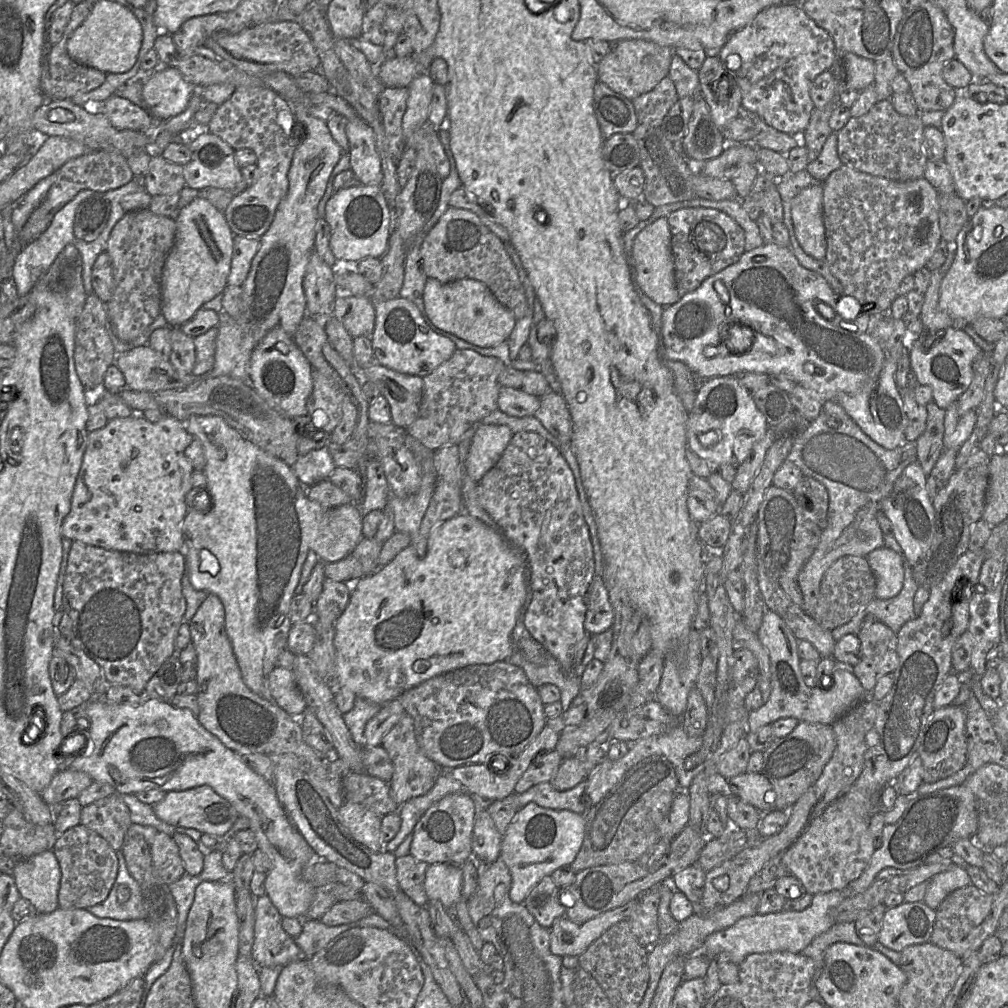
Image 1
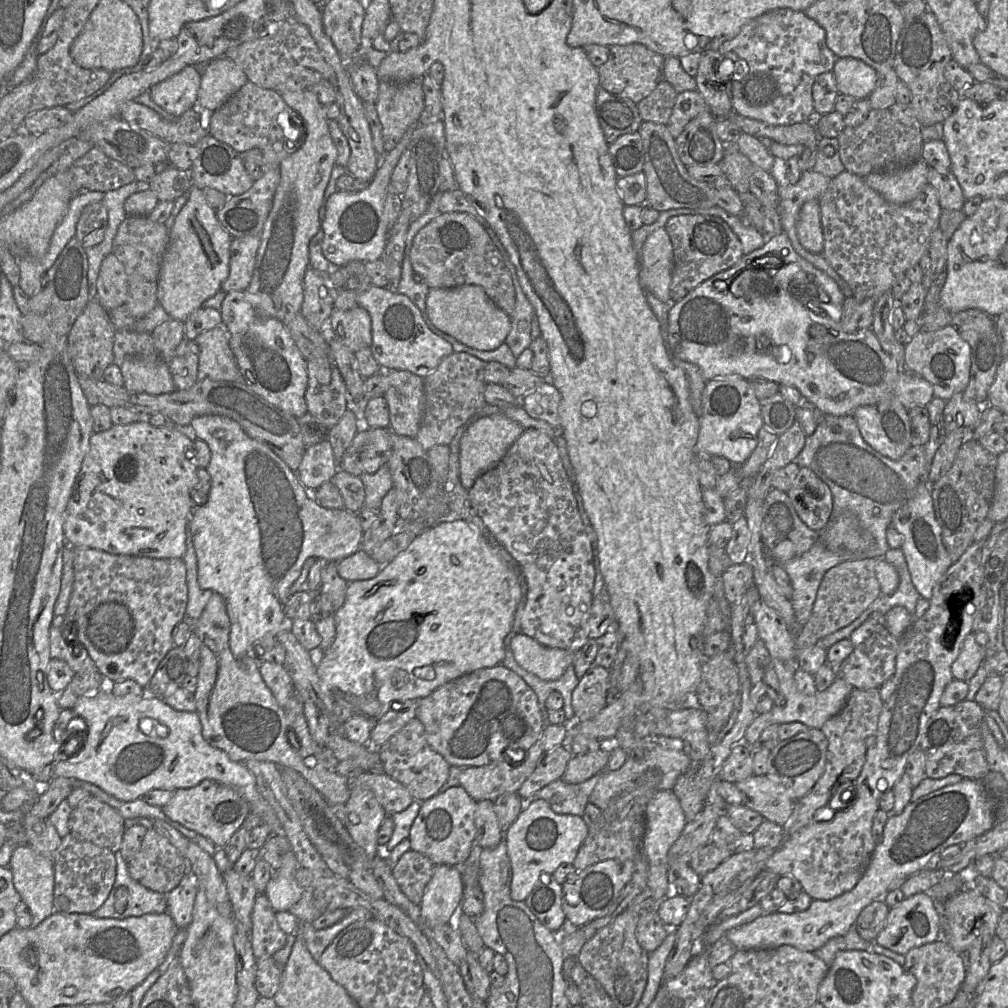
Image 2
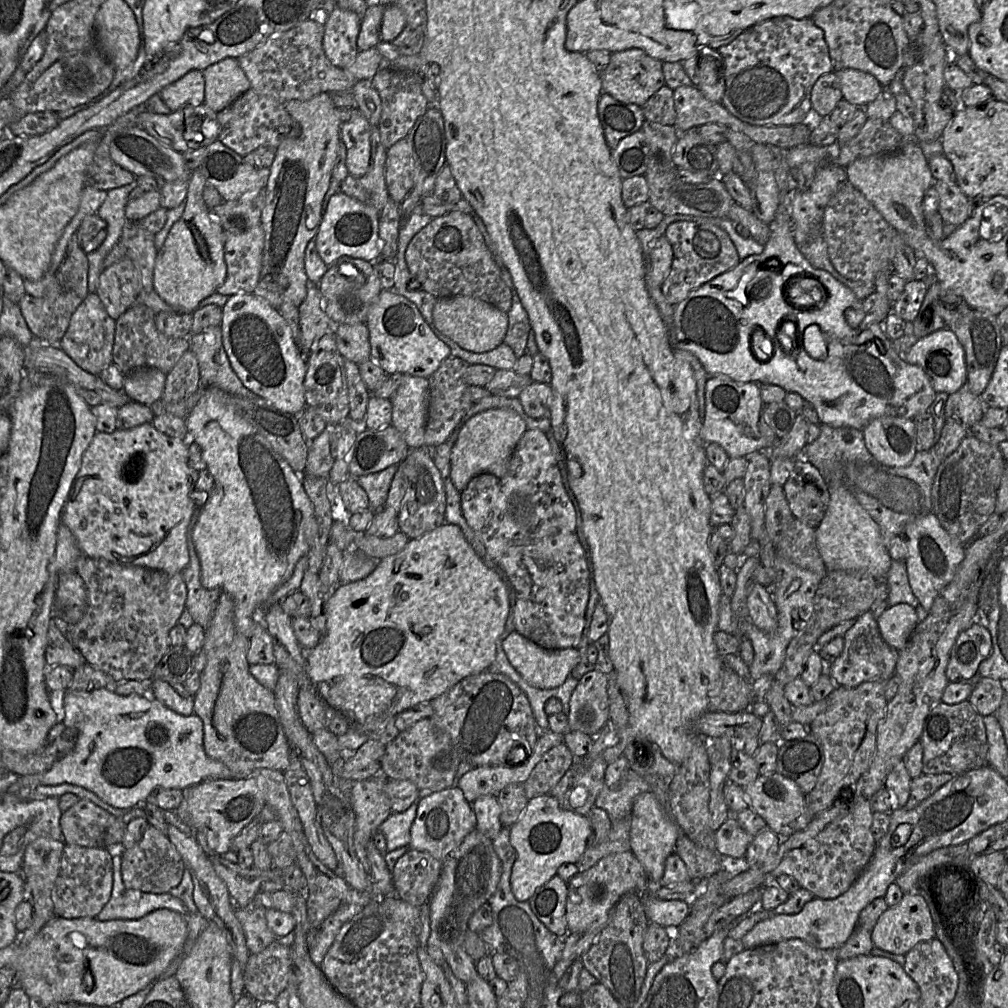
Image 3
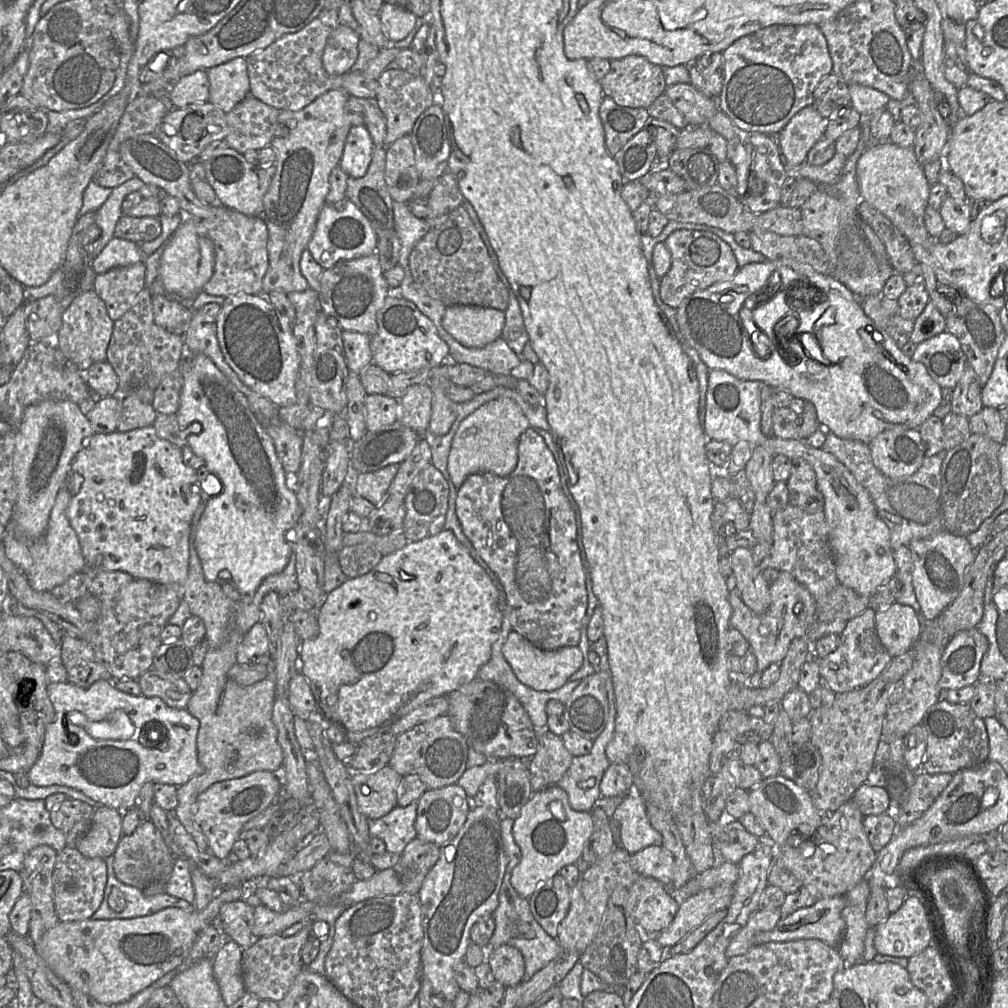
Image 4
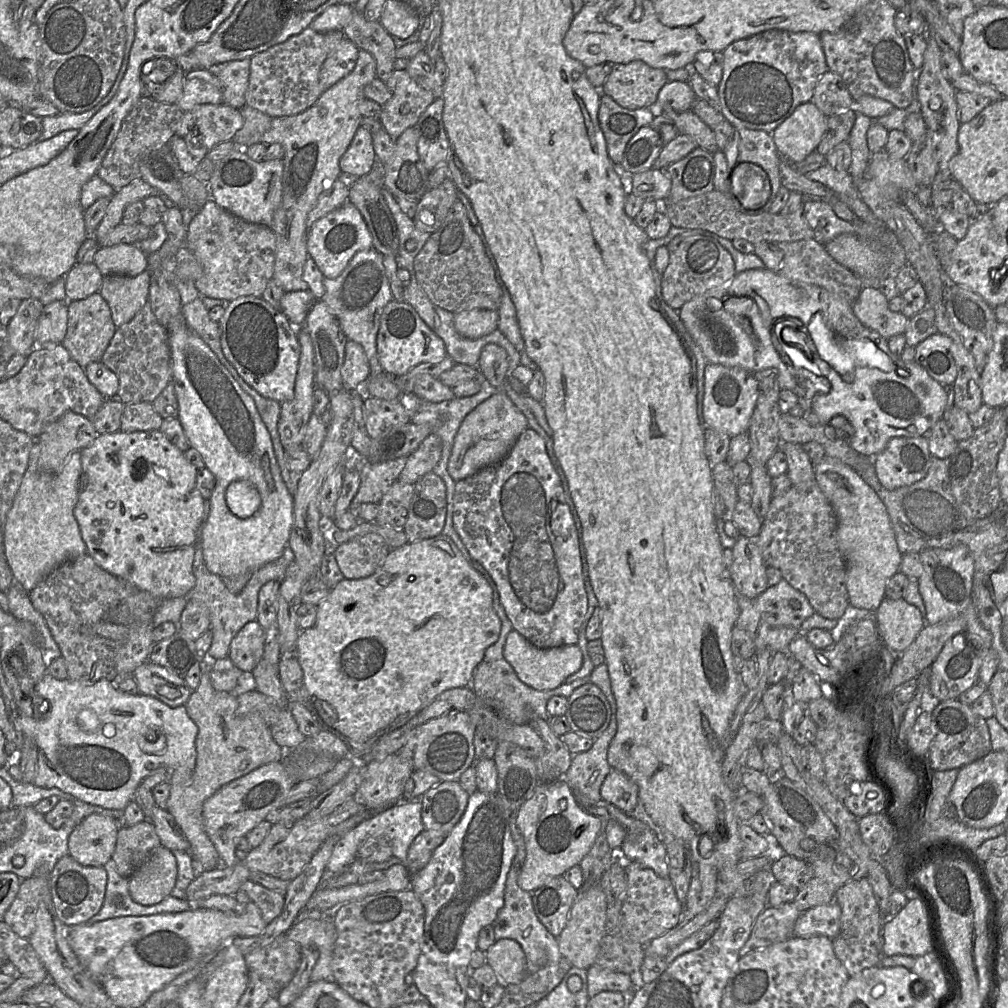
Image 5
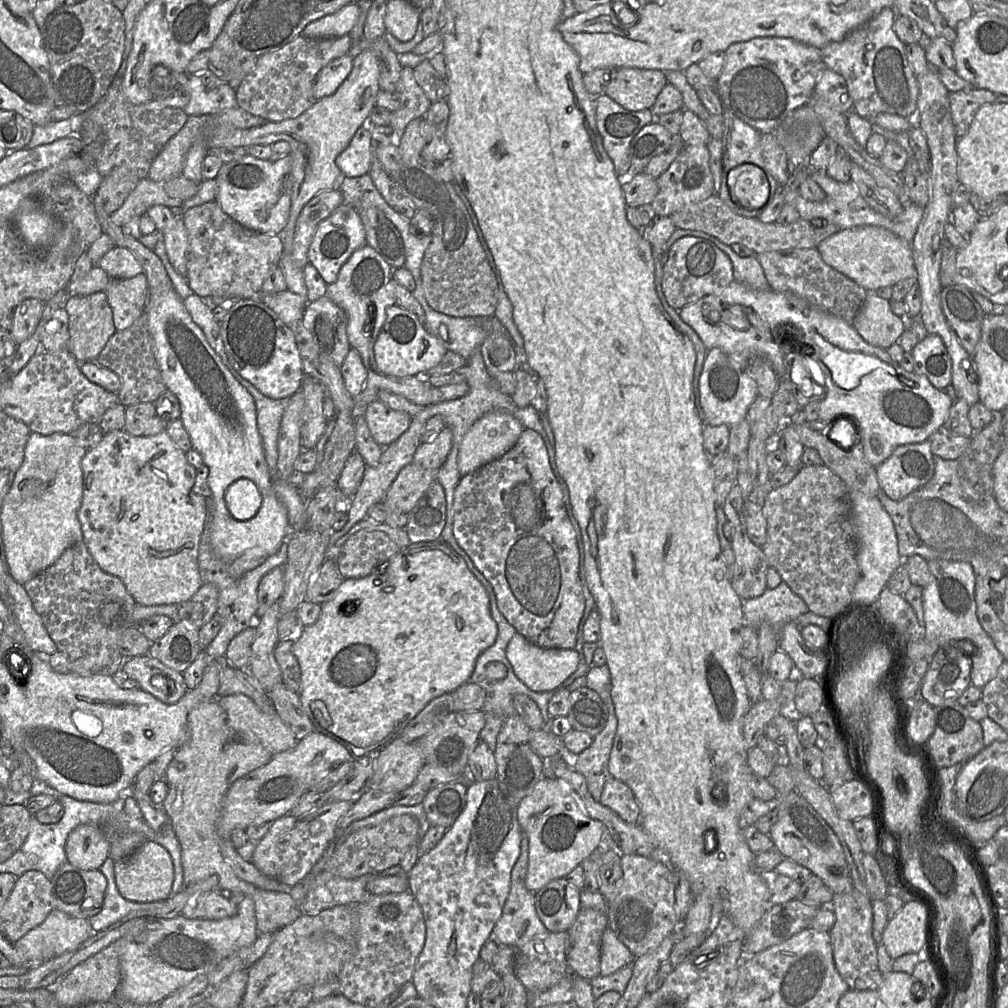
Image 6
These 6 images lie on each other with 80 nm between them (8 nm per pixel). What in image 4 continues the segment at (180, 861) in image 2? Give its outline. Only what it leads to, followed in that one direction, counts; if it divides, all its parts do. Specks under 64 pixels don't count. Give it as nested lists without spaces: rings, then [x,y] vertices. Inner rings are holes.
[[[145,820],[132,834],[123,834],[113,857],[116,877],[124,884],[140,889],[153,883],[165,883],[171,876],[176,859],[150,820]]]

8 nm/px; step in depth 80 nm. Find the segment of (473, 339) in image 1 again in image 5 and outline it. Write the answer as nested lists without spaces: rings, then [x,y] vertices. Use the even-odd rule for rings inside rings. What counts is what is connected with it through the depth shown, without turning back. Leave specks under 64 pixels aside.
[[[472,309],[454,314],[454,327],[463,337],[478,339],[498,328],[498,312],[495,310]]]

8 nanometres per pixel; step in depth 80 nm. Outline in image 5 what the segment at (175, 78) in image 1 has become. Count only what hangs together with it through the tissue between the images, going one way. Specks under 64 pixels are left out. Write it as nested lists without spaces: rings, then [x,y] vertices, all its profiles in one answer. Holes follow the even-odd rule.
[[[204,68],[185,73],[183,93],[177,103],[183,112],[201,104],[223,104],[223,87],[220,80]]]

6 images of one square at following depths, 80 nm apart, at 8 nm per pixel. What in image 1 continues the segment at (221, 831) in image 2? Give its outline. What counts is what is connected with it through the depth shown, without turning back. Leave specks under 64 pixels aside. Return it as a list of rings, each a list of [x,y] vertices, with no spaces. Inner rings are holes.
[[[208,785],[166,792],[164,798],[152,807],[160,820],[172,826],[196,829],[202,834],[210,834],[219,838],[223,838],[240,817],[232,804]]]

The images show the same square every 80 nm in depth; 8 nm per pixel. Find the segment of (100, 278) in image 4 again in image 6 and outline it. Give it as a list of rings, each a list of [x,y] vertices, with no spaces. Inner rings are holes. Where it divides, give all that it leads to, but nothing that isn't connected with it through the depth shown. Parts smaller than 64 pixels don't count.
[[[145,273],[131,278],[111,278],[105,290],[117,331],[130,327],[145,311],[148,283]]]

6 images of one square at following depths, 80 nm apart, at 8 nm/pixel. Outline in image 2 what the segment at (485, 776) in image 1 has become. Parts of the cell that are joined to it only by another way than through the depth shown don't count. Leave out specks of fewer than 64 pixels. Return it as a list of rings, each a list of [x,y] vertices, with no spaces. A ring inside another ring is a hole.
[[[570,722],[562,725],[547,723],[538,740],[526,751],[522,753],[512,753],[506,758],[482,767],[461,767],[459,775],[460,786],[474,801],[491,800],[495,801],[500,795],[506,793],[517,793],[523,782],[532,774],[538,763],[545,754],[560,745],[566,746],[566,730]]]

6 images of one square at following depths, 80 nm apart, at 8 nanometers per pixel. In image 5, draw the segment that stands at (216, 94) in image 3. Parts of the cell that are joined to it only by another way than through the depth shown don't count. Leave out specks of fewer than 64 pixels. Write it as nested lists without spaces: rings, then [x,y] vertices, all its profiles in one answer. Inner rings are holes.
[[[250,58],[228,61],[209,68],[223,87],[223,104],[241,109],[249,84]]]

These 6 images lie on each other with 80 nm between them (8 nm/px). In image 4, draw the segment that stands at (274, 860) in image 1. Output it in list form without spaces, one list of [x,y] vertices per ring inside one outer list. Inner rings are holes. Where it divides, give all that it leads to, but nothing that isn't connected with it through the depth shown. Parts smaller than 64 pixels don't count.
[[[106,680],[86,688],[68,681],[48,683],[47,693],[55,718],[46,725],[41,753],[27,771],[30,784],[67,786],[106,807],[126,811],[137,806],[144,783],[181,786],[202,772],[197,753],[200,722],[187,709],[171,708],[159,697],[121,692]],[[149,724],[165,727],[165,748],[163,740],[150,743],[146,739]]]

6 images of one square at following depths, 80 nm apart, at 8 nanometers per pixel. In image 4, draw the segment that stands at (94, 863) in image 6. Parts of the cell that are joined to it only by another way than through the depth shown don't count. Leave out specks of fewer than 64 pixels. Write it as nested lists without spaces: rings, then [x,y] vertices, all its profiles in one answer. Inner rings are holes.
[[[103,806],[95,808],[89,829],[74,847],[85,857],[105,860],[114,854],[122,836],[121,812]]]

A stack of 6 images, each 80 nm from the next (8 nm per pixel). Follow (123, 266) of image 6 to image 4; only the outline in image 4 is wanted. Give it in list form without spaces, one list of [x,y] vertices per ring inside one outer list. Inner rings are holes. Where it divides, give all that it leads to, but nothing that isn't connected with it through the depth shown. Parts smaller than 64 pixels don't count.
[[[113,238],[93,259],[96,274],[103,274],[112,268],[144,262],[140,244],[122,238]]]

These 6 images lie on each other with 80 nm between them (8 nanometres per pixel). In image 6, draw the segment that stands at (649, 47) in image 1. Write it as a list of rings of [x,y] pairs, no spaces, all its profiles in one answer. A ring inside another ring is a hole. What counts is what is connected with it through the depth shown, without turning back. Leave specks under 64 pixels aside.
[[[613,67],[605,94],[629,111],[651,109],[667,84],[663,71]]]

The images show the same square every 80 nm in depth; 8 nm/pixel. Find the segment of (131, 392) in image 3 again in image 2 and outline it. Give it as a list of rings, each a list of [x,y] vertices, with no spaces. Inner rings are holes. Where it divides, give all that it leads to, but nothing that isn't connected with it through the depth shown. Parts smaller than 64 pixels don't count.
[[[158,355],[132,356],[118,365],[130,392],[160,395],[176,390],[169,365]]]

